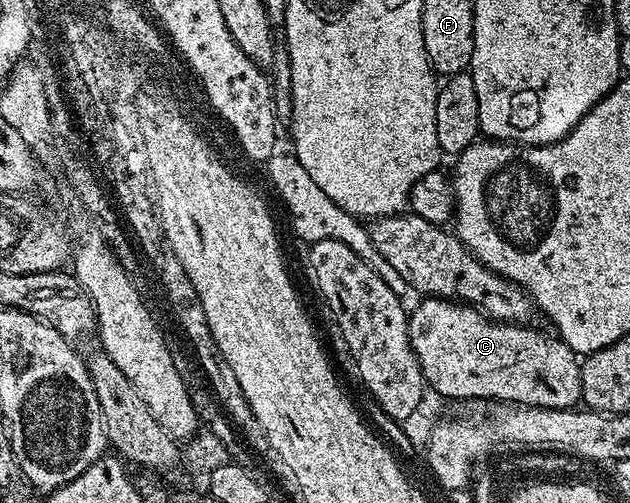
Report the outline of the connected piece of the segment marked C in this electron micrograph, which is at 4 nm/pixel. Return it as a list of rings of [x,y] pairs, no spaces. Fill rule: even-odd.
[[[429,296],[421,299],[415,310],[409,311],[410,320],[410,343],[414,349],[414,355],[418,358],[418,363],[422,369],[422,376],[426,379],[426,385],[431,391],[443,394],[446,398],[466,398],[465,400],[491,400],[495,398],[498,404],[517,404],[518,406],[539,406],[545,410],[568,410],[577,407],[582,402],[582,385],[580,384],[580,372],[582,364],[579,355],[575,354],[568,344],[557,336],[549,338],[546,334],[541,334],[538,330],[533,330],[530,324],[515,324],[513,322],[495,322],[492,318],[487,318],[481,309],[455,302],[448,298],[432,298]]]

